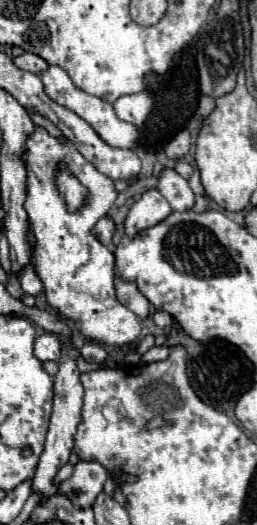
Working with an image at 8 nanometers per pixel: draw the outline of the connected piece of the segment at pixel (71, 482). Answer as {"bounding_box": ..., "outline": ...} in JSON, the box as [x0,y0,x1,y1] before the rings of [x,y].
{"bounding_box":[59,462,107,508],"outline":[[[77,462],[73,474],[59,484],[59,492],[75,504],[75,508],[91,508],[103,484],[107,480],[107,470],[97,462]]]}

